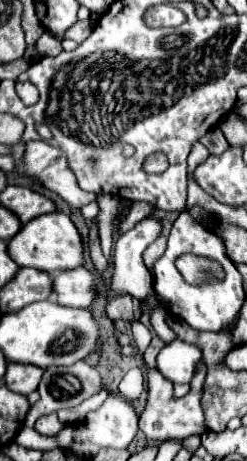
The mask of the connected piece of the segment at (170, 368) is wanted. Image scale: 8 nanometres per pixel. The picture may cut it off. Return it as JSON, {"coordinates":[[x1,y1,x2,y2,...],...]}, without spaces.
{"coordinates":[[177,339,161,349,157,357,157,369,173,383,191,383,201,361,203,353,199,347]]}

